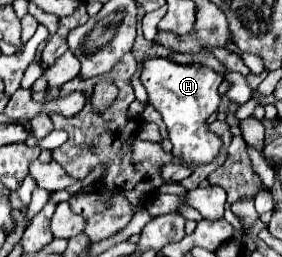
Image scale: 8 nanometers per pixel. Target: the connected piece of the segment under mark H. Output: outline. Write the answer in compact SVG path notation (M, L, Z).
M152 57L142 63L140 81L148 91L150 105L162 115L168 139L172 141L172 155L190 167L212 163L222 149L222 139L210 131L208 117L220 105L218 87L224 81L224 75L200 63L180 65L164 57Z

